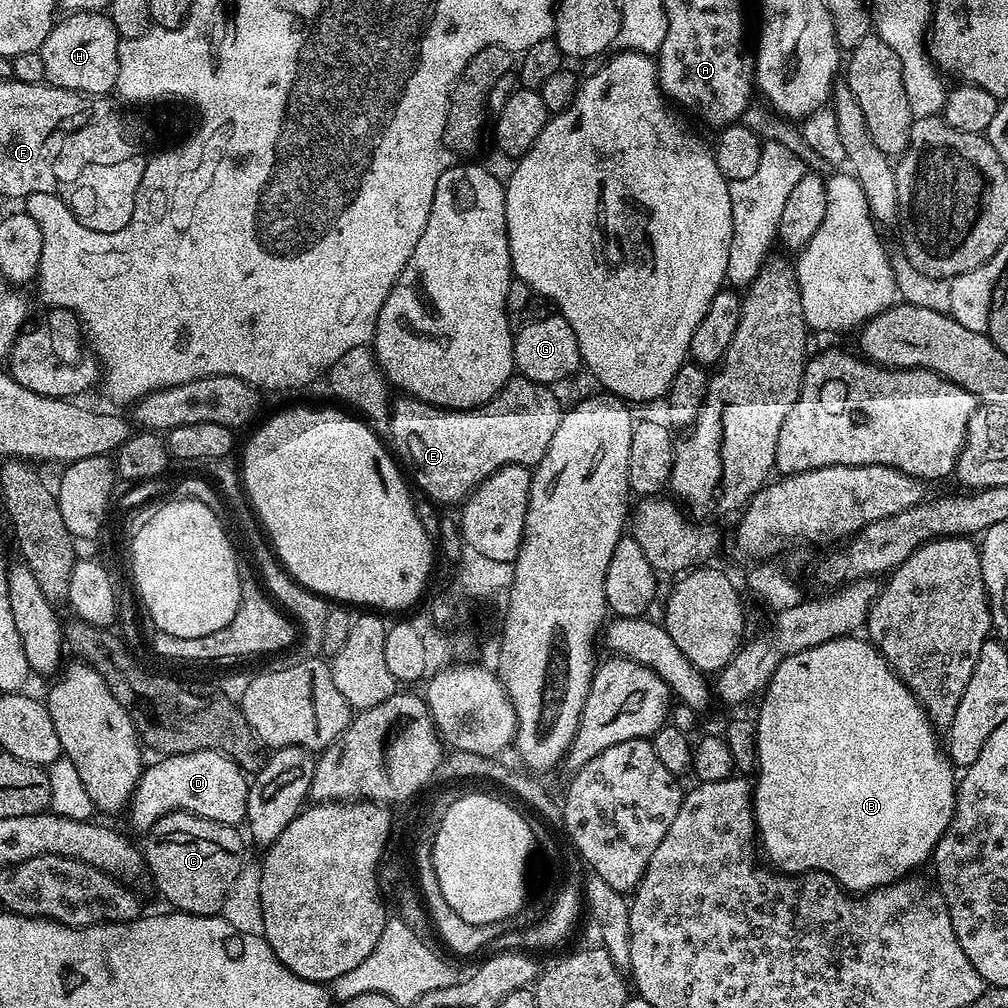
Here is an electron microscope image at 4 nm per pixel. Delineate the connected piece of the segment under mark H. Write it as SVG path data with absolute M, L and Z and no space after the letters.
M73 12L63 18L65 20L57 19L53 23L50 34L46 34L46 42L42 42L40 47L42 62L46 62L45 81L53 84L55 88L83 92L93 97L100 96L103 92L111 93L115 89L118 78L118 46L121 42L121 37L111 20L107 15L99 12Z

